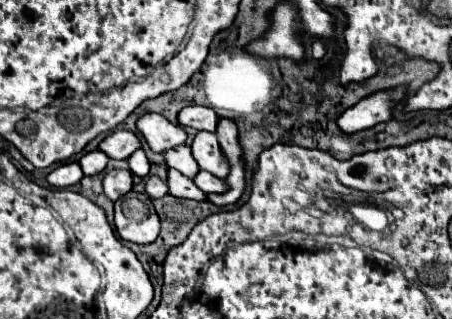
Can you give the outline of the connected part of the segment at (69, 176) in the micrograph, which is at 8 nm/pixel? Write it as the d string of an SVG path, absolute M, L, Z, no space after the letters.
M67 162L67 164L57 166L57 168L47 176L47 182L49 182L53 188L67 188L67 186L77 184L81 178L83 178L81 166L79 166L77 162Z

